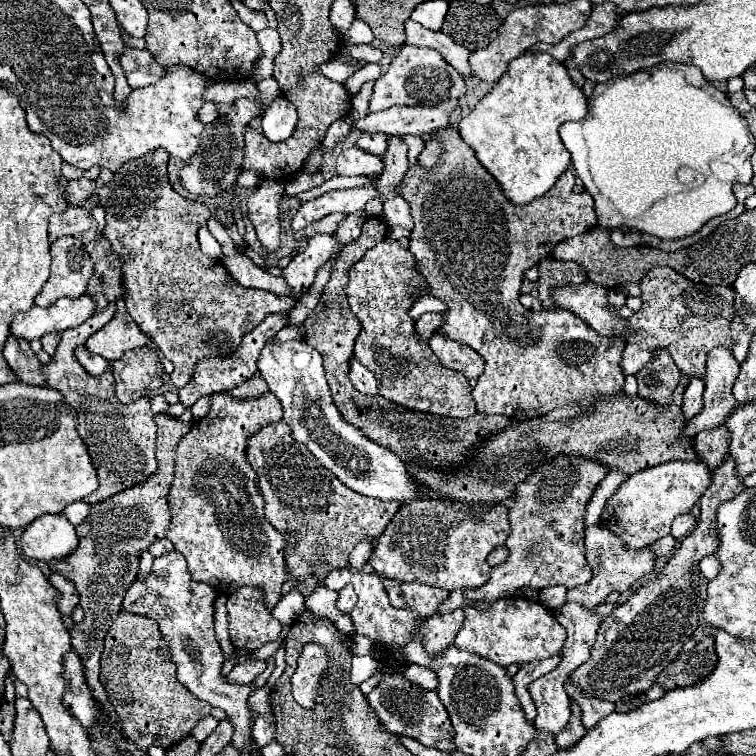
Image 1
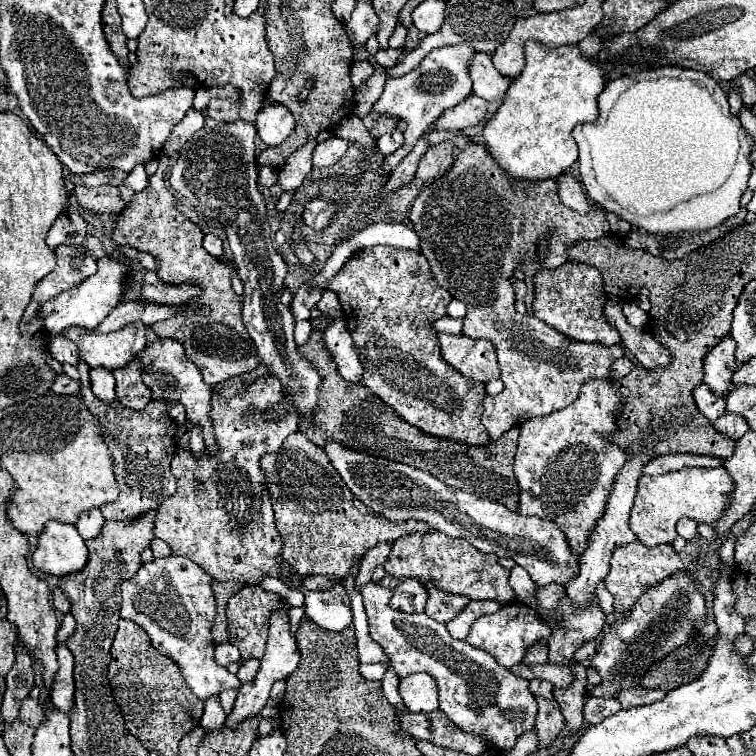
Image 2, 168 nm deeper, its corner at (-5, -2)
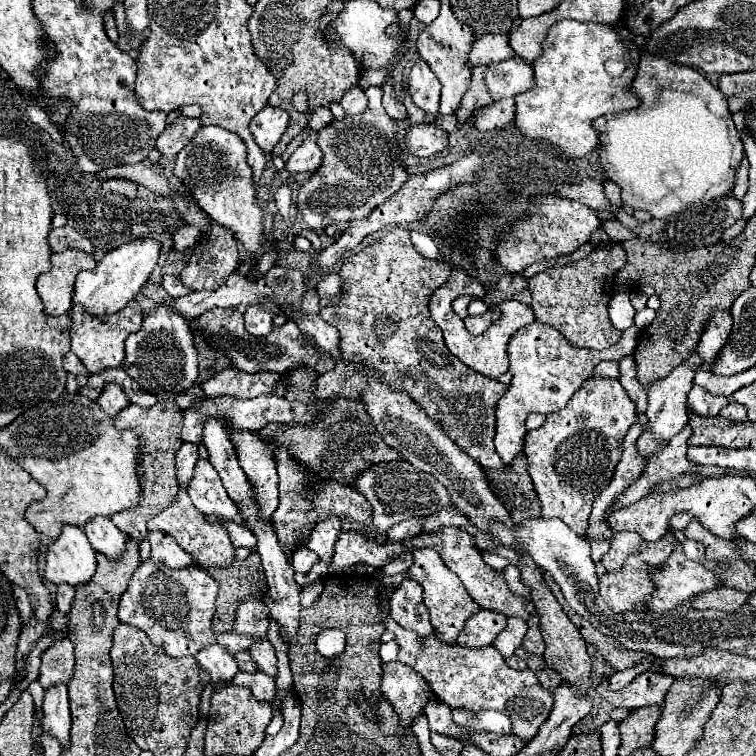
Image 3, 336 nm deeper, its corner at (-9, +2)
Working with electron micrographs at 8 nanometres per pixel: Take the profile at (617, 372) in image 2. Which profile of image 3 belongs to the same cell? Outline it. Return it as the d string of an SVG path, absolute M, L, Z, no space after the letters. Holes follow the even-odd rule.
M600 362L594 368L594 376L608 376L608 378L618 378L620 374L620 366L618 362Z

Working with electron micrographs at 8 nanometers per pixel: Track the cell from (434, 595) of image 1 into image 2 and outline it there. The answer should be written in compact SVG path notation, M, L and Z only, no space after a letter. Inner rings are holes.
M408 578L400 582L400 586L394 588L394 594L390 598L390 606L394 610L402 610L406 614L418 614L424 610L428 600L428 592L422 586L422 582Z

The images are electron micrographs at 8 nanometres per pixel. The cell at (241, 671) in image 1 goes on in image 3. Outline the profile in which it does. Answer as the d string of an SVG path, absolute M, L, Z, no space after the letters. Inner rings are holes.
M248 650L240 652L240 654L238 654L238 658L236 658L236 662L238 662L238 666L240 666L242 670L246 670L246 672L254 672L254 670L258 670L258 666L254 666L256 662L254 662L254 658L250 656L250 652L248 652Z

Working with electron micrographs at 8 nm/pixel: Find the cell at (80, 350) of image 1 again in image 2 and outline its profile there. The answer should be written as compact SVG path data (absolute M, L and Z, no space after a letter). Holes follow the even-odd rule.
M92 368L90 370L90 388L96 398L102 402L114 402L116 392L114 392L114 376L106 368Z

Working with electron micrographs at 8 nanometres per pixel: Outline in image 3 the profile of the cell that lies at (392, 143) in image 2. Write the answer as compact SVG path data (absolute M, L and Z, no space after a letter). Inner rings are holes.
M432 124L410 126L404 134L404 148L414 156L432 156L448 144L448 134Z

